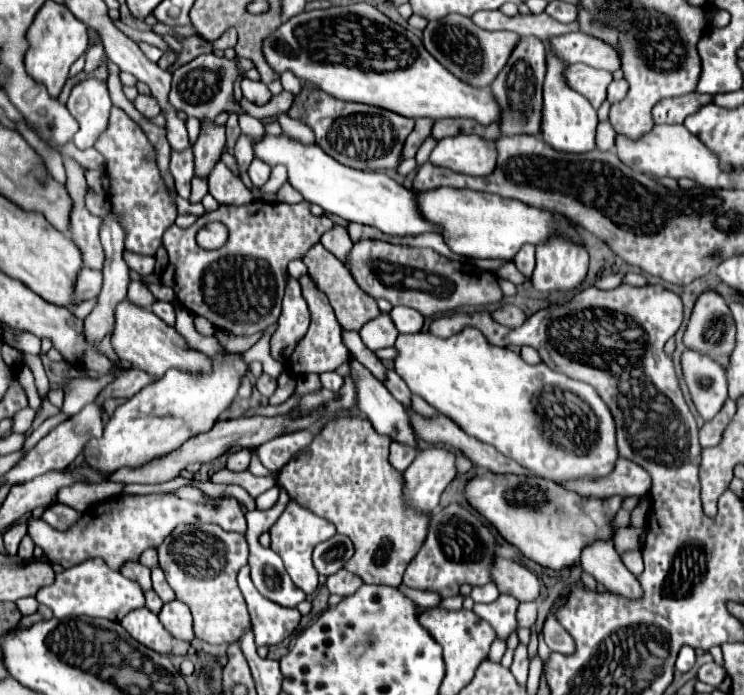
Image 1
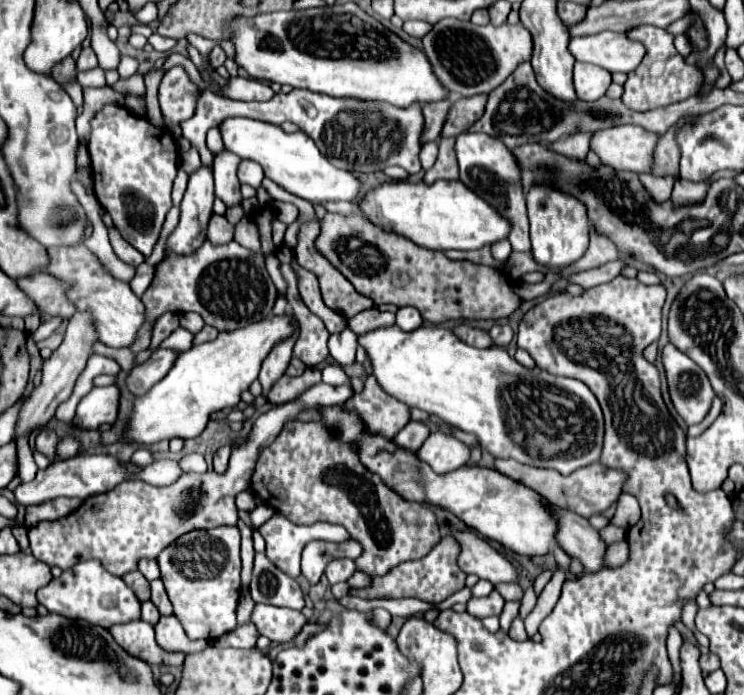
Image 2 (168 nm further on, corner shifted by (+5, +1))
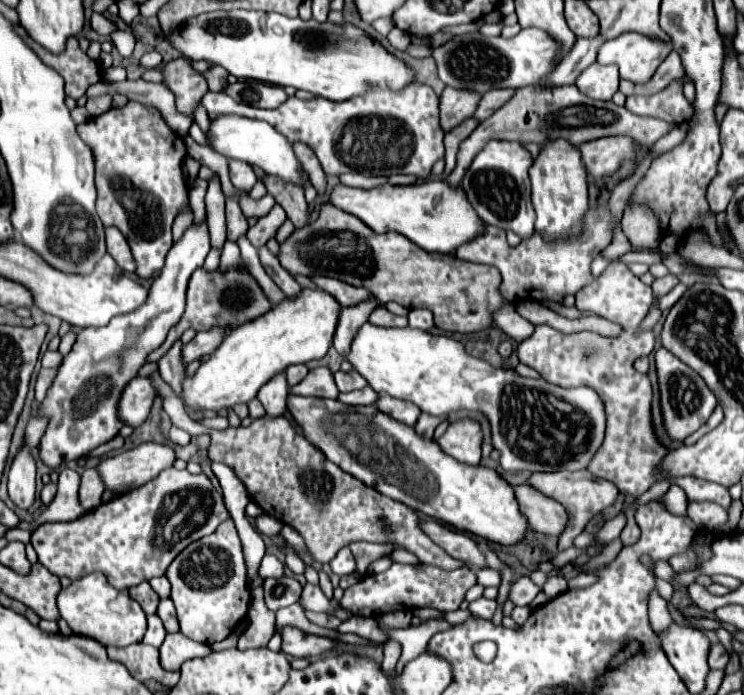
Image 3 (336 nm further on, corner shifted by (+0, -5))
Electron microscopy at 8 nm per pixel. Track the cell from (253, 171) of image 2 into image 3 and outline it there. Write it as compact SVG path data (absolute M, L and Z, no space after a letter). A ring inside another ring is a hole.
M230 160L230 180L238 190L250 192L250 188L256 184L256 174L252 170L252 166L248 162L240 162L240 160Z

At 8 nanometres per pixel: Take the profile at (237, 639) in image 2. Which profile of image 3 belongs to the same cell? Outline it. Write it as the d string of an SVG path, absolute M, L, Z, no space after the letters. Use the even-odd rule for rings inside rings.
M262 586L252 590L252 604L248 610L248 618L250 618L250 628L240 636L238 648L248 650L248 648L266 646L274 634L274 612L268 610L264 604Z

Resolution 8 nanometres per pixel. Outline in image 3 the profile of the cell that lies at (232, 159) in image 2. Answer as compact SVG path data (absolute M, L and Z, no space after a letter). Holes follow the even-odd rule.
M228 198L226 200L226 238L228 240L238 240L242 234L246 234L248 230L248 220L242 214L238 200L236 198Z

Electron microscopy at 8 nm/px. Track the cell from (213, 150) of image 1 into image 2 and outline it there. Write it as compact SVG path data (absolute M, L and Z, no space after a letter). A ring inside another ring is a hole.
M201 166L189 174L189 186L181 202L181 220L175 232L169 236L165 250L189 254L189 250L197 250L197 246L201 246L201 242L207 238L213 198L213 172L209 166Z

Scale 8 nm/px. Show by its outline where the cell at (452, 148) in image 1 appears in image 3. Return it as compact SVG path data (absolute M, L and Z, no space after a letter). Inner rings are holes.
M492 140L470 164L464 180L462 190L476 210L476 214L486 224L494 224L504 230L514 230L522 238L530 236L534 230L534 208L530 200L530 178L528 168L532 164L530 152L516 142L506 140Z

